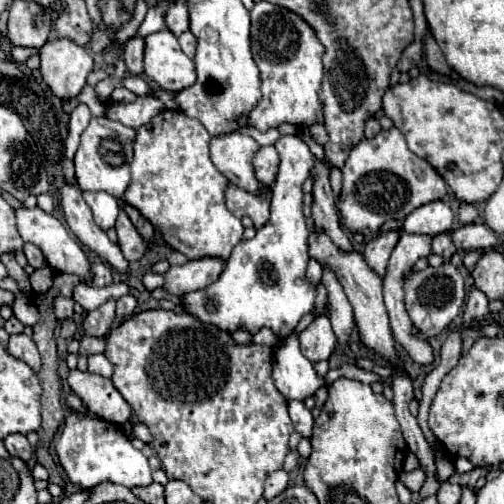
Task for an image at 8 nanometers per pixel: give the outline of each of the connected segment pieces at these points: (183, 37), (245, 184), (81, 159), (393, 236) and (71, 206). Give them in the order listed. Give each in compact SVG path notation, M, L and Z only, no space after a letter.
M185 31L185 33L179 35L179 43L181 43L183 53L193 59L193 57L195 57L195 49L197 49L197 39L195 39L195 35L193 35L191 31Z
M243 133L219 135L211 139L211 161L229 179L229 183L251 191L253 195L263 195L265 185L259 183L253 169L253 155L259 143Z
M93 117L87 129L81 133L81 143L73 157L75 177L79 187L83 191L107 191L109 195L115 195L117 199L121 199L131 181L129 165L133 159L135 135L137 135L135 129L119 121L111 121L107 117Z
M391 231L391 233L381 233L381 235L377 235L375 239L367 241L367 245L365 245L363 257L367 259L367 265L369 265L379 277L383 277L385 271L387 271L387 263L389 263L389 257L391 257L393 247L397 245L397 239L399 239L399 233Z
M65 183L59 189L59 193L61 193L61 207L65 213L65 221L67 221L69 229L77 235L77 239L85 247L95 251L99 257L103 257L117 271L125 271L129 265L127 259L123 257L119 245L111 243L107 239L107 233L95 225L91 209L87 207L87 203L83 199L83 191L77 185Z

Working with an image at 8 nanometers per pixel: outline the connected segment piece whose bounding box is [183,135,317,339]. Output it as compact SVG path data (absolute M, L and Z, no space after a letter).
M281 135L275 141L275 149L279 151L281 165L279 165L277 179L271 185L273 197L271 197L269 223L265 227L261 227L251 241L241 241L235 245L235 249L231 251L231 257L225 263L223 273L219 275L219 279L215 283L211 283L205 289L199 289L199 291L183 293L183 311L187 311L189 315L195 315L199 321L215 325L217 329L227 331L227 333L243 329L253 335L255 331L267 327L267 329L275 331L275 335L279 335L279 339L283 339L283 335L289 335L297 327L297 323L301 321L303 315L311 313L315 309L315 295L317 295L315 285L305 275L307 265L309 265L309 255L307 255L309 229L305 225L305 217L301 211L301 205L303 205L301 185L309 177L315 157L299 135Z

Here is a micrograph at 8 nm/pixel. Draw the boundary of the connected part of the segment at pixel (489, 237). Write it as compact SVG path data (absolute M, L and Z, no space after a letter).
M483 223L463 225L451 233L451 239L457 251L487 251L497 243L495 233Z

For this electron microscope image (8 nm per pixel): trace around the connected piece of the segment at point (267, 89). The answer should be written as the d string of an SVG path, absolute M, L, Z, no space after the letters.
M269 1L255 3L255 7L251 9L251 51L261 71L261 93L263 93L261 103L249 113L251 127L267 131L271 127L279 127L281 123L307 125L307 127L313 123L323 123L323 111L321 111L323 105L317 95L323 79L323 45L315 37L315 31L305 23L305 19Z

